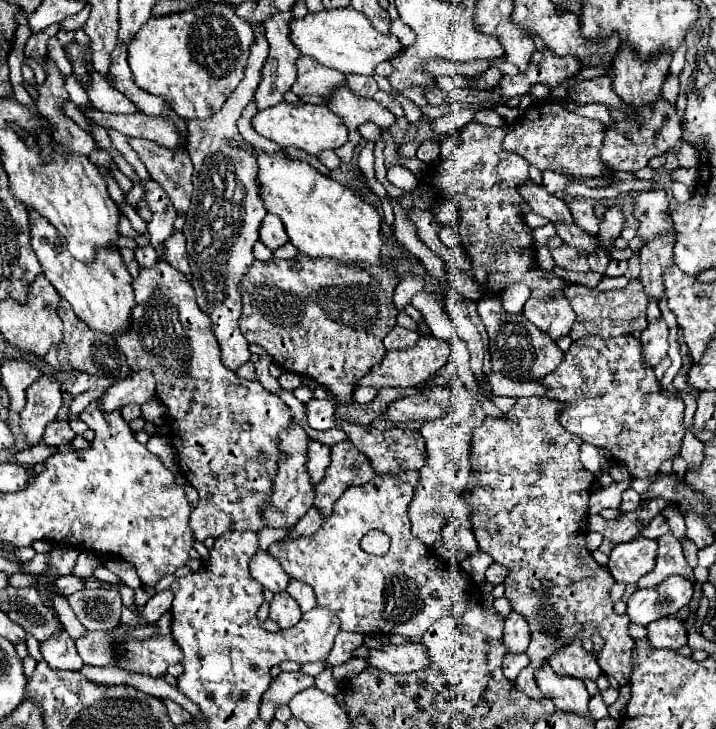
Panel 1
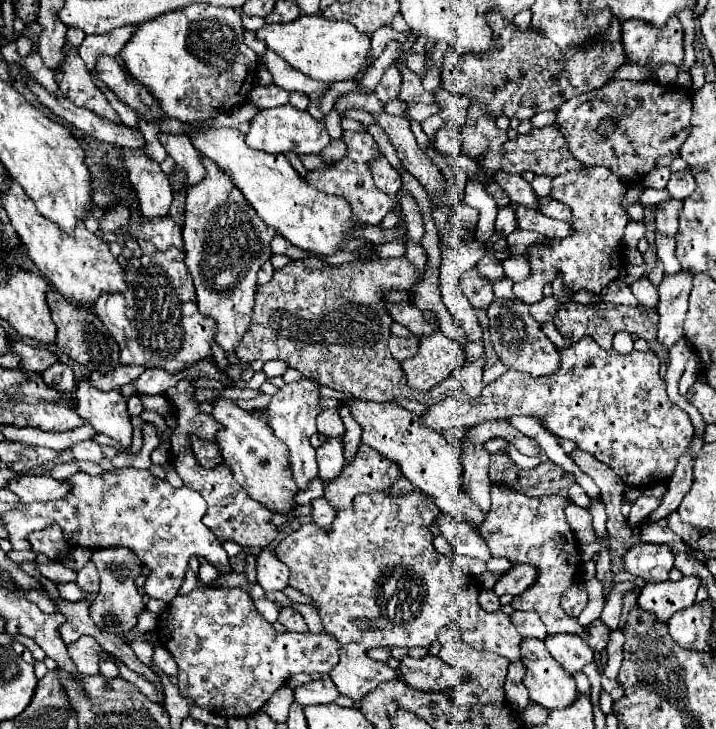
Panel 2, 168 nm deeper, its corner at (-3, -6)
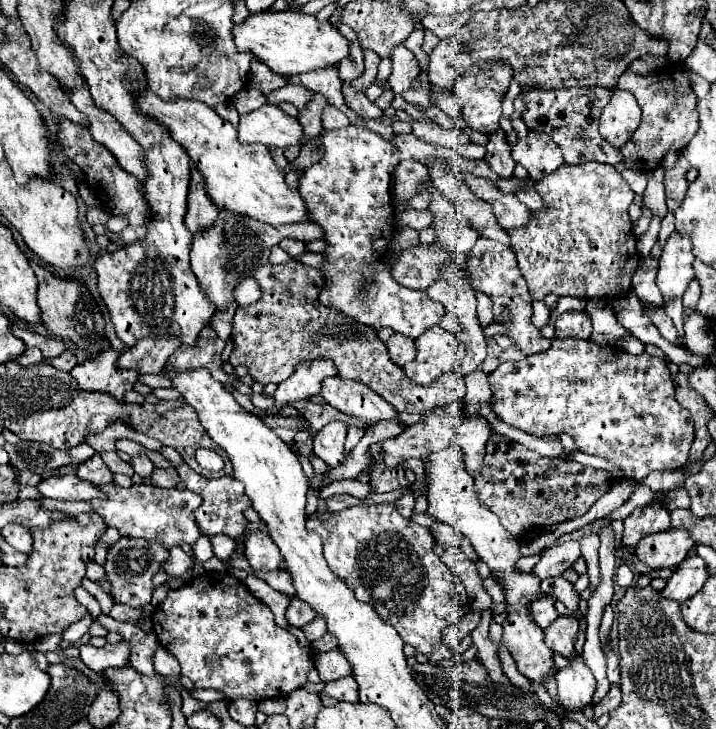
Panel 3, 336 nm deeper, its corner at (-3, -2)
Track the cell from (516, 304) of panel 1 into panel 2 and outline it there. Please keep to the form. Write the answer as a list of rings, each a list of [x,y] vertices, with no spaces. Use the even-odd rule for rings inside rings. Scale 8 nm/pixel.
[[[584,167],[584,171],[570,171],[552,179],[550,197],[568,205],[572,209],[572,235],[568,239],[556,239],[546,243],[534,243],[528,247],[526,257],[530,261],[530,275],[514,283],[514,295],[524,303],[538,303],[544,295],[544,285],[552,283],[558,275],[562,275],[564,289],[576,293],[586,289],[590,293],[600,295],[600,291],[620,277],[620,267],[624,269],[624,245],[622,235],[624,227],[630,221],[622,199],[628,187],[608,171],[608,167]]]

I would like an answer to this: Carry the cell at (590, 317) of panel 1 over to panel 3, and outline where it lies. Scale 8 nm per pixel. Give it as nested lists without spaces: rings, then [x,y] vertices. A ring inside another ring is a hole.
[[[566,311],[556,319],[556,337],[582,337],[588,339],[592,333],[592,321],[588,313]]]

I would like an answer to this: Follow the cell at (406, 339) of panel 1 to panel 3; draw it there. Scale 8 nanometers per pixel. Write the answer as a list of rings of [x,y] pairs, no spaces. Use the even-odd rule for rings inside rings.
[[[394,333],[390,339],[388,339],[388,353],[392,357],[392,361],[402,367],[404,363],[412,361],[416,357],[416,347],[414,347],[414,339],[406,337],[406,335],[400,335],[400,333]]]

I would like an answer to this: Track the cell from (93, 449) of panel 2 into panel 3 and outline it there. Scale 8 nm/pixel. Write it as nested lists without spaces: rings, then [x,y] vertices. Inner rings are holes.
[[[104,451],[104,453],[100,453],[100,457],[102,457],[102,461],[108,465],[108,469],[110,469],[112,473],[124,473],[124,475],[132,477],[134,469],[130,467],[130,463],[124,463],[114,451]]]

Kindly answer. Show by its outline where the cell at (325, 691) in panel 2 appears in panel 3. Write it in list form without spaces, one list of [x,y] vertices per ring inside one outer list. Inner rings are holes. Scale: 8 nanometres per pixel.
[[[354,677],[328,681],[318,695],[320,697],[322,695],[330,695],[330,697],[336,697],[340,701],[358,701],[358,683],[356,683]]]

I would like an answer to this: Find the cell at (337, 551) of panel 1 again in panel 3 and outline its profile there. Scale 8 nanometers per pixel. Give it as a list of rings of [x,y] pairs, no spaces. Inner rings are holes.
[[[392,503],[352,505],[338,513],[314,513],[308,517],[306,527],[322,537],[324,557],[332,573],[354,591],[358,601],[370,603],[386,623],[394,625],[404,643],[412,645],[418,653],[424,653],[430,661],[454,657],[454,651],[442,639],[442,631],[452,623],[458,623],[470,611],[470,605],[462,579],[432,551],[434,537],[428,527],[402,517]]]

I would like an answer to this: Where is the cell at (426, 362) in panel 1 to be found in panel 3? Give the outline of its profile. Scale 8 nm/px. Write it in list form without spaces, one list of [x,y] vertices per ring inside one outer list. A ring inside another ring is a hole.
[[[440,325],[428,329],[416,341],[418,355],[412,363],[406,363],[402,369],[418,385],[430,385],[442,373],[454,371],[456,365],[464,359],[466,351],[460,339],[450,331],[444,331]]]

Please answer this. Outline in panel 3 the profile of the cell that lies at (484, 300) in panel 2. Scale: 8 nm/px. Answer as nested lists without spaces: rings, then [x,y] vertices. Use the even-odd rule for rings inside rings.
[[[476,293],[478,299],[478,321],[482,327],[492,323],[492,307],[490,307],[490,297],[484,293]]]

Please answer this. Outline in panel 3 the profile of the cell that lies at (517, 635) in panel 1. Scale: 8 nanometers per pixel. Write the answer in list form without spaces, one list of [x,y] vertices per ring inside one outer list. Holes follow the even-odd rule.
[[[544,597],[544,599],[536,601],[536,605],[530,605],[532,607],[530,617],[536,619],[536,623],[540,623],[542,629],[546,629],[558,617],[558,613],[554,609],[554,601],[556,601],[554,597]]]

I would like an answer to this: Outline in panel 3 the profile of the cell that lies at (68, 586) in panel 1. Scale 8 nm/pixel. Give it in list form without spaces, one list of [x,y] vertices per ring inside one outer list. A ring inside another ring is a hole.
[[[94,559],[86,563],[86,577],[92,581],[100,581],[104,577],[104,567],[98,565]]]

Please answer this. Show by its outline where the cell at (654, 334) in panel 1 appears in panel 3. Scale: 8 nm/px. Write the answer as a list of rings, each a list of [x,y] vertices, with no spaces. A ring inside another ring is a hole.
[[[674,231],[662,249],[662,257],[658,259],[660,269],[658,269],[656,285],[662,291],[664,303],[684,295],[688,283],[694,279],[692,261],[694,255],[692,255],[690,239]]]

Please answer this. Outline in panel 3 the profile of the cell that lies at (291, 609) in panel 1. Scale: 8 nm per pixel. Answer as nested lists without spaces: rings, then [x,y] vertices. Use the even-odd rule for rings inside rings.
[[[292,599],[292,603],[286,609],[286,619],[294,627],[304,627],[306,623],[310,623],[314,619],[314,611],[302,599]]]

